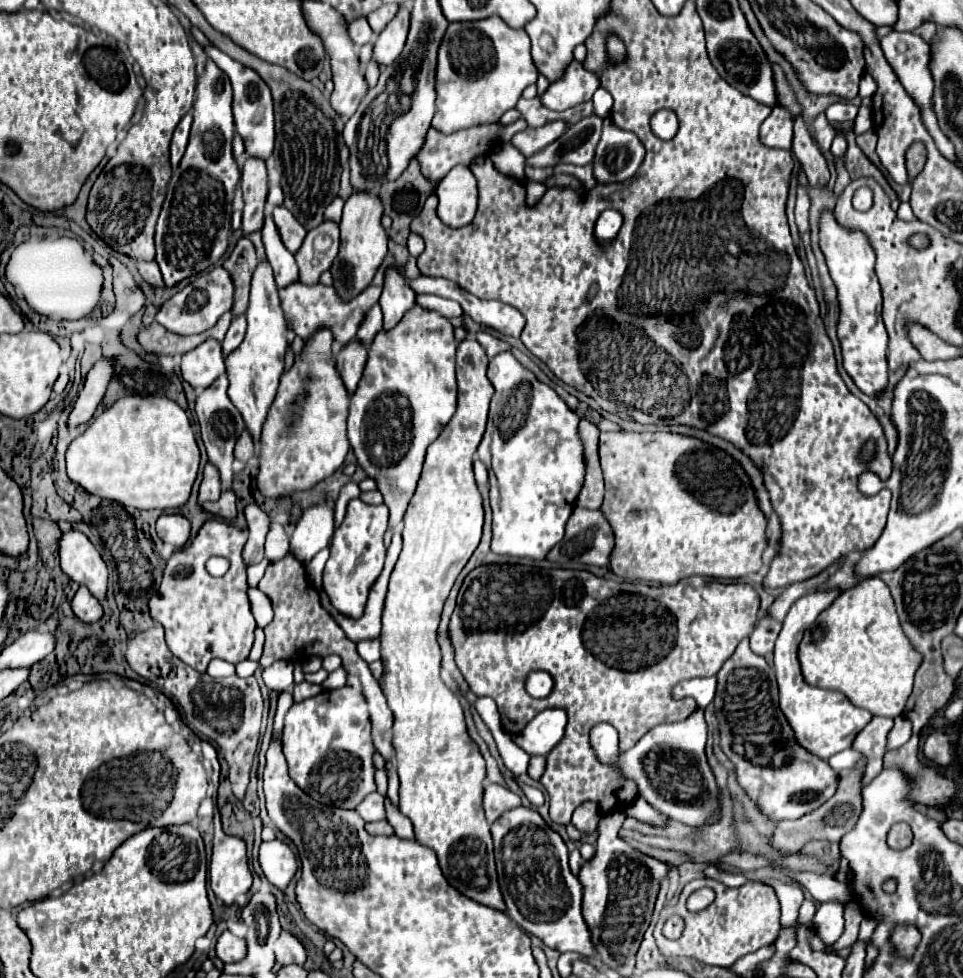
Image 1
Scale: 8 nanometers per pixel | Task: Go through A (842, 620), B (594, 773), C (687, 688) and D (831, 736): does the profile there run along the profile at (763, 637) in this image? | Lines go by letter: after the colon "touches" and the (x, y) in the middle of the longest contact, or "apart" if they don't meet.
A: apart
B: touches (753, 628)
C: apart
D: touches (777, 636)

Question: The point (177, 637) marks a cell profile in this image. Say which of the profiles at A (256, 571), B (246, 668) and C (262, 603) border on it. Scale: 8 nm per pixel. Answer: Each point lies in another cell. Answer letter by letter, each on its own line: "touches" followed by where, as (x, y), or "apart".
A: touches (246, 577)
B: touches (241, 660)
C: touches (250, 607)

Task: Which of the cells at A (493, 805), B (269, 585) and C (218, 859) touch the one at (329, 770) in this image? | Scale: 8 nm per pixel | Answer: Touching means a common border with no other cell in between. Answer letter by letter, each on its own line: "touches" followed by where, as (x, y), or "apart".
A: apart
B: touches (368, 712)
C: apart

